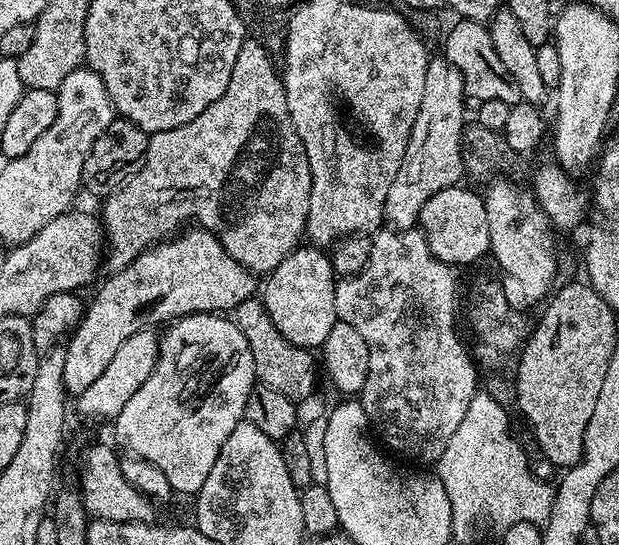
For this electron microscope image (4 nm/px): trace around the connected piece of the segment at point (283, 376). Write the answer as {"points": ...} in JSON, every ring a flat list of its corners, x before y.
{"points":[[253,296,243,301,234,311,234,321,250,346,256,378,261,385,281,392,297,404,303,403,302,400,313,394,316,388,316,368,318,372,317,361,315,364,313,358,315,355,298,345,290,344,278,332,261,299]]}

